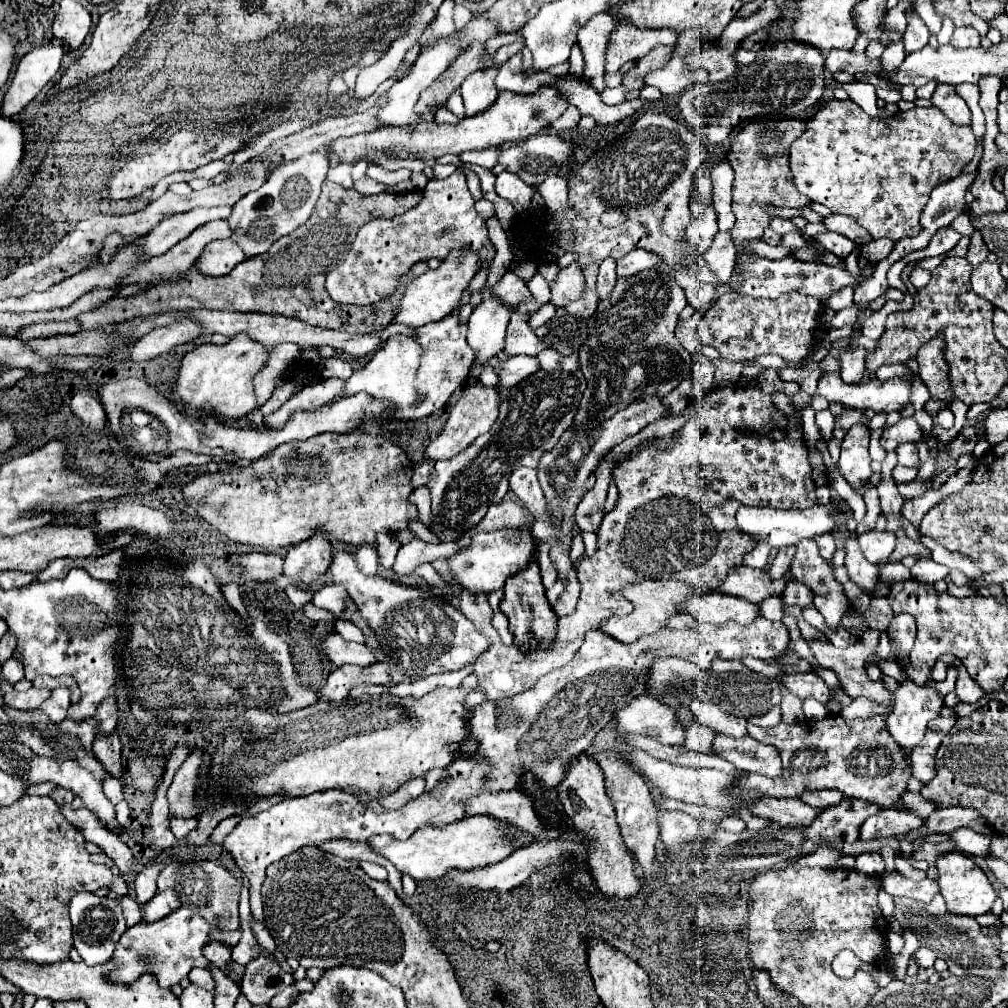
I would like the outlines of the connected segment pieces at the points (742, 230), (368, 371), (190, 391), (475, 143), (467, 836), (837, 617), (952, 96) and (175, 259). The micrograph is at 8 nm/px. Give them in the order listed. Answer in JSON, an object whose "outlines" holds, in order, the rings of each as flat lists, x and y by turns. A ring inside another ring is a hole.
{"outlines":[[[758,117,752,123,744,125,738,135,732,137,730,151,726,155,728,163,734,169,734,187,732,187,732,213,736,217,730,235,734,243,742,245,748,239,760,239,762,231,768,227,770,219,764,213,764,221,760,219,762,205,778,205,778,207,802,207,808,205,806,199,794,185,792,175,788,173,788,149,796,137,806,131,806,119,766,119]],[[448,315,436,323,428,323,426,327,416,329,416,335,412,337,390,337,384,347,374,353,372,361,366,367,350,375,342,393,336,399,364,391,372,399,388,401,388,411,382,413,384,421,422,419,438,411,448,401,448,397,468,377,470,367,472,349,466,343,466,325,458,323,458,315]],[[244,333,232,337,230,343,218,347,214,343,202,343,184,355,176,395,178,401,190,409,214,413,220,419,238,419,248,415,256,407,256,397,252,393,252,373,260,369,260,361,268,357,268,347,248,341]],[[540,89,540,93,528,95,528,97,516,97,516,93,500,93,494,101,492,109,488,113,482,113,480,117,468,117,462,119,456,125,436,125,436,123,424,123,420,129,396,129,396,127,380,127,372,133,360,133,346,139,336,139,328,149,340,157,342,163,354,163,354,161,368,161,374,163,380,157,392,159,392,155,386,155,384,149,388,147,408,147,412,151,410,159,426,159,426,157,440,157,444,153,460,155,462,151,472,149,488,149,488,147,500,147,504,143,516,143,524,137,536,135,542,127,548,127,554,119,558,119,566,111,568,103,564,103,562,97,556,97,552,89],[370,149,376,149,378,153,374,157,366,157]],[[474,815,474,817,464,817,452,825,444,825,438,829,436,827,418,829,406,841,398,841,388,835,376,835,376,837,368,839,366,843,378,855,388,859,402,875,406,873,418,883,418,881,426,881,426,879,440,879,448,869,472,871,472,869,502,861,504,857,508,857,514,851,512,843,510,843,512,839,516,839,516,847,530,843,530,837,526,837,524,833,518,833,516,837,512,837,506,823,486,817,486,815]],[[804,539,802,543,798,543,794,559,792,559,792,577,798,579,798,581,802,581,808,589,812,589,812,593,814,593,814,607,822,613,826,627,830,631,836,631,840,627,842,615,846,615,848,611,852,611,852,605,850,605,850,599,844,593,844,587,834,579,832,567,828,565,828,561,824,561,820,557,818,545,812,539]],[[938,85,930,101,944,115,948,115,950,121,956,121,958,125,968,125,970,123,970,109,968,109,966,101,956,93,954,85,946,85,946,87]],[[210,221,208,225,202,225,200,229,196,229,190,237,180,241,180,245,174,245,168,253,164,253,164,257,156,257,156,261,148,261,148,265,144,265,144,269,140,269,140,273,136,273,136,277,128,277,128,281,124,281,124,285,150,281,150,279,158,279,164,275,174,275,174,273,186,271,200,257,202,249,208,243,212,243,216,239,226,239,226,237,232,237,230,223,228,221]]]}

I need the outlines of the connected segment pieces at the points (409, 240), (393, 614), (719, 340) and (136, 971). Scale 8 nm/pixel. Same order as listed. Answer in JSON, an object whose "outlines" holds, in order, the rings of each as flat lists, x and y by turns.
{"outlines":[[[460,169,448,179,428,181,422,191,422,203,416,209,410,209,396,219,374,219,360,227,346,259,336,263,326,275,326,289,336,303,374,305,396,289,398,277,414,263,432,257,446,259,450,251,476,253,480,269,490,267,496,255,496,249,488,239,486,221,476,213,474,199]],[[334,551,328,573,332,583,342,583,348,589,362,617,376,633,380,649,388,655,396,683,412,683,412,679,462,669,472,665,472,661,490,647,490,639,482,635,460,609,446,603,446,599,434,595,430,589,404,587,380,575,364,575,352,551]],[[726,291,702,315,702,321,698,325,698,339,702,345,716,347,720,351,720,355,728,361,734,361,734,359,744,361,744,359,752,359,756,355,776,353,790,367,798,367,806,359,806,355,810,353,810,349,816,341,816,333,820,329,820,321,818,321,820,309,822,309,822,301,818,297,804,295,800,291,790,291,778,299,752,299,752,297,740,297,734,291]],[[180,907,168,917,164,917,164,921,156,921,152,925,138,923,122,935,118,951,112,957,112,963,116,967,108,973,108,981,118,985,132,985,134,981,140,979,140,975,150,973,158,979,160,987,170,989,172,985,188,977,192,967,204,967,204,969,212,967,212,963,204,957,202,951,212,941,210,931,214,929,216,925,212,925,208,919,204,919,190,907]]]}

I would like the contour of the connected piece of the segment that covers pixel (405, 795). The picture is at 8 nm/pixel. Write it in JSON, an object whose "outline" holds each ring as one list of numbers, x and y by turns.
{"outline":[[414,777,414,779,406,781,404,785,400,785,394,793,390,793,388,797,382,797,378,801,386,809,398,809,398,807,406,805,408,801,420,797,424,791,426,791,426,779,424,777]]}

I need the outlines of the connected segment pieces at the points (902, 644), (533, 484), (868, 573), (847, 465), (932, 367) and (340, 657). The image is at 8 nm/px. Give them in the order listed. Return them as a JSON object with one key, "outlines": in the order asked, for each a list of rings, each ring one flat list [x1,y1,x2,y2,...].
{"outlines":[[[906,613,894,615,892,623,888,627,888,639,890,639,890,647,892,647,890,659,894,659,898,663,906,661,910,651,912,651,914,637,916,637,914,619,910,615,906,615]],[[520,467,510,475,510,489,518,495,518,499,528,505,528,511,534,519,546,519,546,499,540,489,538,469]],[[848,537,846,539,844,551,846,551,846,563,844,565,848,569,850,579,856,581,862,591,866,591,868,595,872,595,874,593,874,587,878,583,878,567,874,563,870,563,862,555,856,537]],[[856,423,842,441,842,453,840,453,840,473,854,489,864,489,864,483,870,479,870,455,868,455,868,441,870,431,864,423]],[[934,337,928,345,924,345,924,349,920,349,918,365,920,365,920,377,928,385,932,399,942,399,950,403,952,397,948,395,948,373,942,349,944,349,942,337]],[[332,633,330,637,324,639,322,643,328,659,334,663,334,665,374,665,378,663,378,657,376,653,364,645,364,643,352,643,352,641,344,641,338,633]]]}

